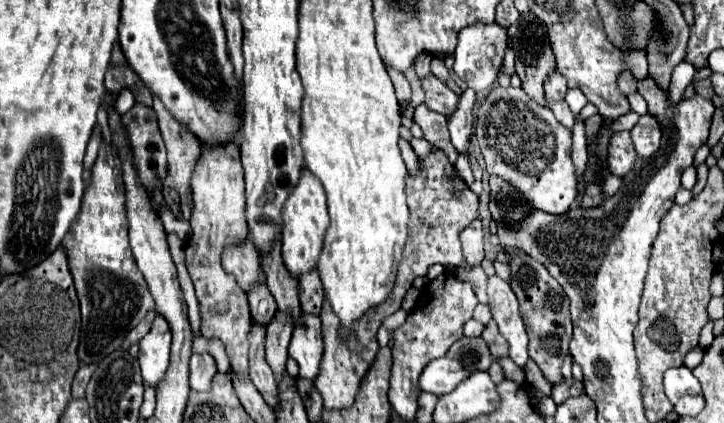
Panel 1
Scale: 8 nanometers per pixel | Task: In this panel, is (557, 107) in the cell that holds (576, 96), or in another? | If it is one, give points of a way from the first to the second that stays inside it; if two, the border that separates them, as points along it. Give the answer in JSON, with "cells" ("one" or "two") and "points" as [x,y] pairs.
{"cells":"two","points":[[564,101],[567,102],[569,108],[571,109],[571,112],[573,112],[573,114],[575,114],[576,117]]}

